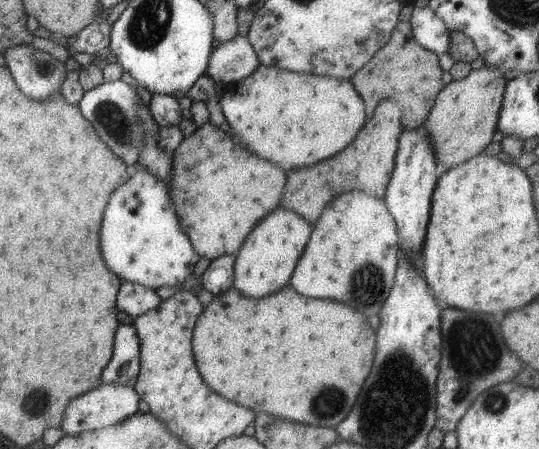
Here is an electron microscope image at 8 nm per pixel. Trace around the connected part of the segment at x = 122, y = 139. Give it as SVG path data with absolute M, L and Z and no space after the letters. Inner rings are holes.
M126 77L112 82L104 82L95 88L84 91L81 99L77 100L81 116L95 129L97 136L101 138L107 148L119 156L127 165L136 165L138 154L144 145L144 130L136 119L136 102L138 96L134 86Z

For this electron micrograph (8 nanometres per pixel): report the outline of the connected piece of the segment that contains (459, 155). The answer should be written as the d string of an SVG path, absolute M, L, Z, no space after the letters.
M482 65L480 68L471 69L462 79L443 85L437 93L423 126L432 142L438 174L477 156L490 143L491 136L496 132L506 83L503 73L497 67Z

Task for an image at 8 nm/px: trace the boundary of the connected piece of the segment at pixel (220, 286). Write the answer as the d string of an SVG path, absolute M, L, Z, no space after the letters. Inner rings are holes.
M221 255L213 259L200 278L201 286L212 296L224 293L233 284L235 255Z

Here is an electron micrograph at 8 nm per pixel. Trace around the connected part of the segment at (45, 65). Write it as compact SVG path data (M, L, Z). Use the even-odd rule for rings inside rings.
M31 44L11 45L2 55L17 88L29 98L43 100L55 93L65 78L66 67L48 52Z

